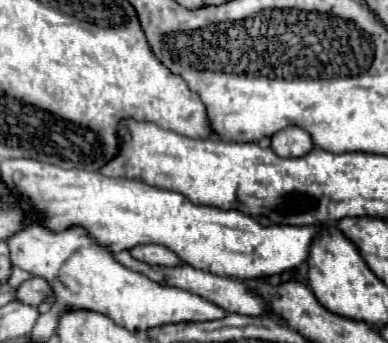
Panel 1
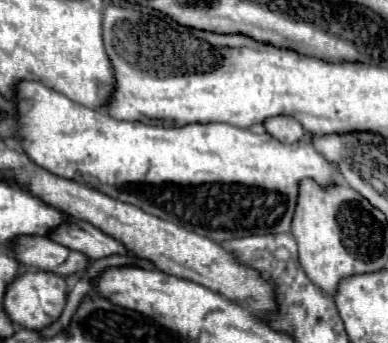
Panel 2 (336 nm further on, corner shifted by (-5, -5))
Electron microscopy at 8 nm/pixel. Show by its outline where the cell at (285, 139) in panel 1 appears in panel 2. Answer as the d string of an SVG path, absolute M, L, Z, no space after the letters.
M273 116L273 118L267 118L263 126L267 134L275 136L277 140L283 140L285 144L299 142L305 136L303 126L293 116Z

